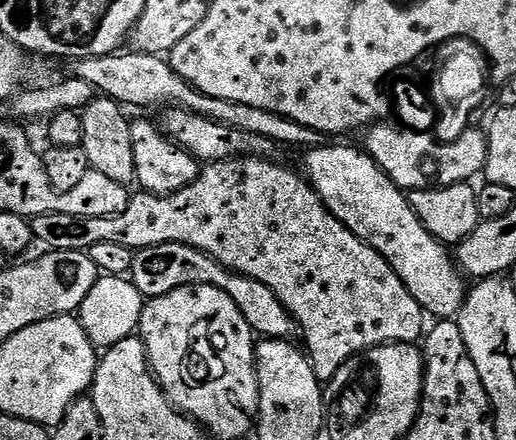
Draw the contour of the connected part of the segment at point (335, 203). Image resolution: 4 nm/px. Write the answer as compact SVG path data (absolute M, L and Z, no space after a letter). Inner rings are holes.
M327 143L319 148L311 149L305 154L306 169L304 168L305 180L318 192L318 198L326 205L326 210L337 219L341 225L348 227L368 247L372 247L383 259L400 275L404 287L420 303L420 307L434 319L454 319L462 310L466 302L468 281L458 268L452 253L441 241L436 240L422 226L416 211L410 205L409 196L398 188L392 179L373 161L361 148L353 149L350 145L333 145Z

